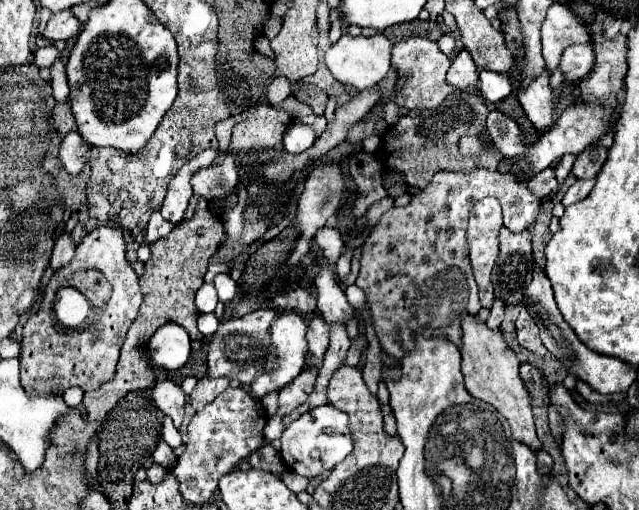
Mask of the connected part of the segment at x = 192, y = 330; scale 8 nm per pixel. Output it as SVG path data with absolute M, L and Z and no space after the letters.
M201 200L195 208L195 214L191 220L183 220L175 226L175 230L149 244L151 258L145 262L145 274L141 276L141 292L143 292L143 304L139 310L137 320L131 324L125 344L121 348L117 372L111 380L111 386L121 386L121 394L127 394L137 388L151 388L155 384L153 368L149 366L149 360L145 358L149 336L163 326L165 322L177 322L181 324L191 340L201 340L203 334L197 330L197 318L199 310L195 306L195 292L203 284L203 276L207 272L209 258L215 254L223 240L223 224L221 220L209 210L207 200Z

